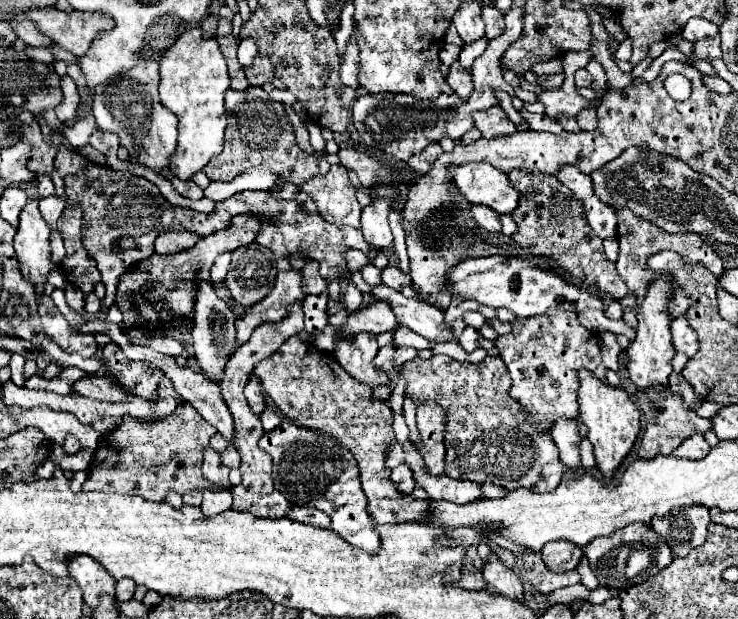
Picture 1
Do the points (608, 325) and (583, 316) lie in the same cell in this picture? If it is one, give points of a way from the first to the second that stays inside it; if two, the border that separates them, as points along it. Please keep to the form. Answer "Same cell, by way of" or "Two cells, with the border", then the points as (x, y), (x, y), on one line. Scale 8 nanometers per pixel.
Same cell, by way of (598, 316)

